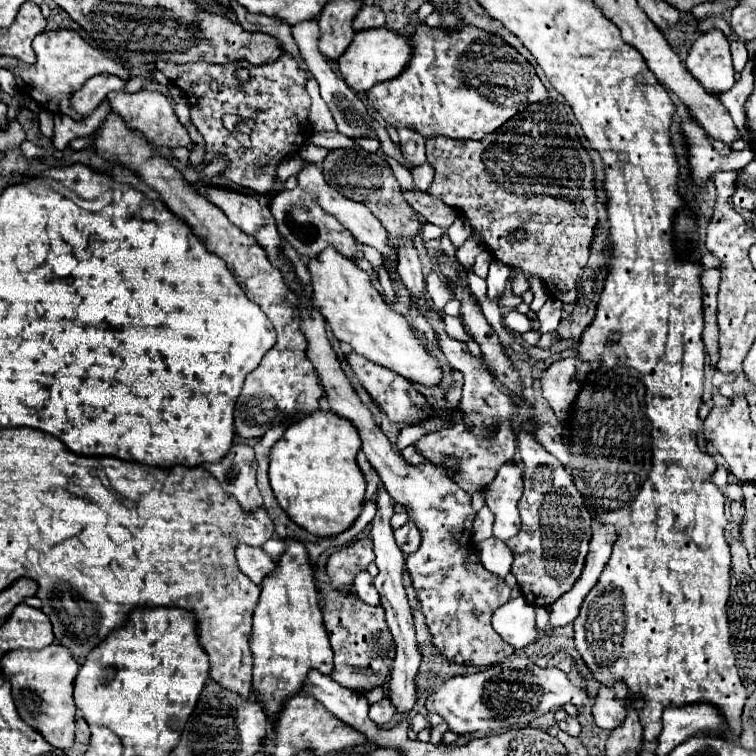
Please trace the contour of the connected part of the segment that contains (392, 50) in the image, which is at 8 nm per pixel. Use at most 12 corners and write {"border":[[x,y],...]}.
{"border":[[379,27],[355,33],[339,59],[361,93],[395,79],[411,59],[403,35]]}

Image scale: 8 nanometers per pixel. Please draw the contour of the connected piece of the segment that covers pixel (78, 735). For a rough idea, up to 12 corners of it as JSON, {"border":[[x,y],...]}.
{"border":[[81,713],[75,717],[75,741],[87,745],[89,727]]}

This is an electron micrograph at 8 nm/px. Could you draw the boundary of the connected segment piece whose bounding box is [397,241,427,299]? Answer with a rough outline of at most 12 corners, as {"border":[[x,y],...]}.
{"border":[[411,241],[399,243],[399,277],[427,299],[421,261]]}

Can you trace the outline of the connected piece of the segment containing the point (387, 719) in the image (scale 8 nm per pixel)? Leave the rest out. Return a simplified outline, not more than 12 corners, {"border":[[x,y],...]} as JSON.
{"border":[[387,697],[371,705],[369,719],[379,727],[391,723],[395,707]]}

